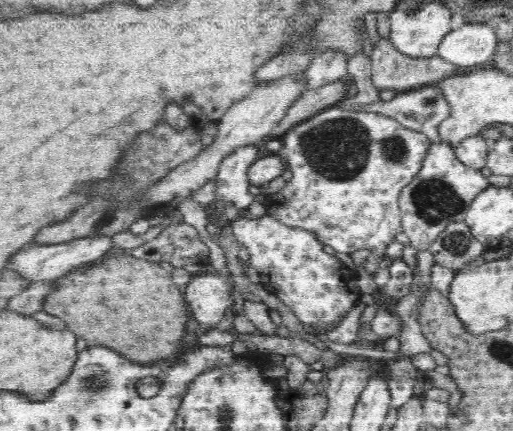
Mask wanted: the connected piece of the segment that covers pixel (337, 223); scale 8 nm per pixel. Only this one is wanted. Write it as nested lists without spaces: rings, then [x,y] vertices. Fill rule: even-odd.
[[[329,106],[318,114],[303,120],[280,139],[287,148],[287,164],[292,177],[286,186],[274,194],[267,194],[264,205],[266,215],[289,227],[306,229],[336,252],[350,255],[359,249],[370,249],[382,256],[395,235],[403,231],[398,204],[403,188],[411,183],[422,168],[432,145],[423,133],[409,130],[392,117],[380,113],[367,113]]]

